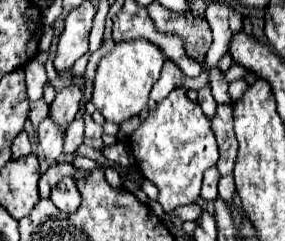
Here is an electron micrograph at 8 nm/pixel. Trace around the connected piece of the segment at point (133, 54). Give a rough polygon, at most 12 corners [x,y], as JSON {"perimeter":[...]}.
{"perimeter":[[117,43],[97,67],[91,103],[111,123],[147,107],[163,51]]}

